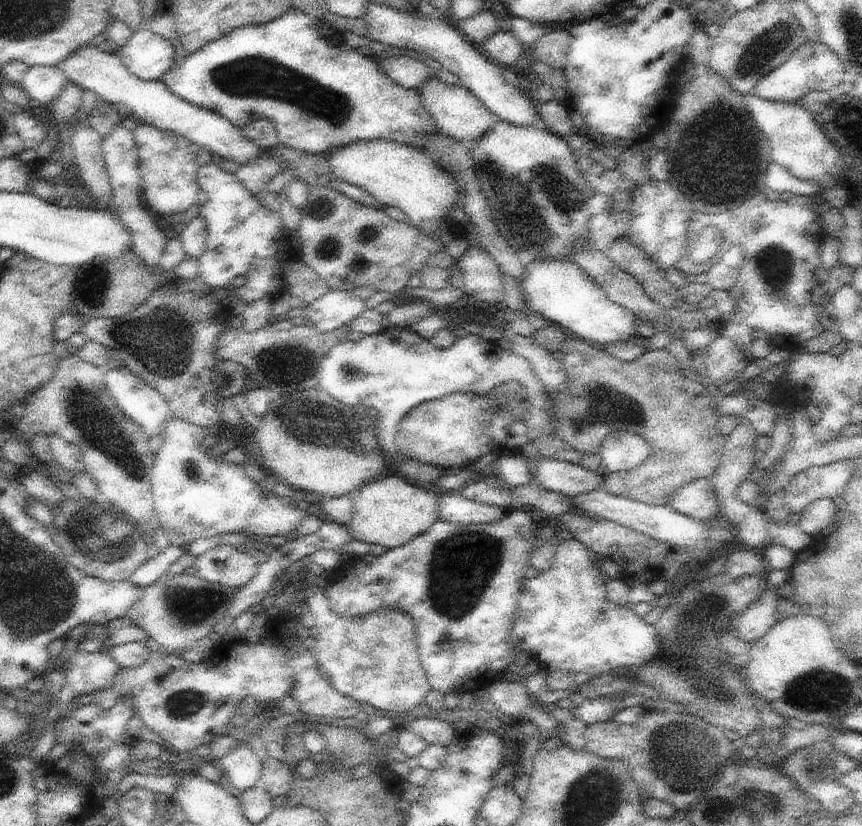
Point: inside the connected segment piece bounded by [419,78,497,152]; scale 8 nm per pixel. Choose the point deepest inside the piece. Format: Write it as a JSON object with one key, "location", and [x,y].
{"location":[457,113]}

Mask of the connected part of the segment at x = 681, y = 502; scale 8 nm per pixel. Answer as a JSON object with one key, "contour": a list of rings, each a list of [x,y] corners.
{"contour":[[[693,480],[673,494],[669,508],[695,520],[711,520],[719,512],[715,490],[707,480]]]}

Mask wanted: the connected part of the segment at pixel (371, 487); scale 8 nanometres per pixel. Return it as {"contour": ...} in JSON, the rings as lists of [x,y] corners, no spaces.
{"contour":[[[403,474],[377,478],[355,494],[353,514],[349,516],[345,530],[351,540],[377,544],[385,546],[387,550],[393,550],[411,542],[419,534],[425,534],[425,530],[429,530],[429,526],[439,520],[439,500],[441,498],[437,494],[419,488]]]}

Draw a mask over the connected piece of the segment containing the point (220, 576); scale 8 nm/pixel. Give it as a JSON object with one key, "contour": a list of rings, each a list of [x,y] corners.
{"contour":[[[225,544],[197,554],[195,558],[193,568],[197,570],[199,578],[233,590],[241,590],[255,576],[259,566],[253,556]]]}

